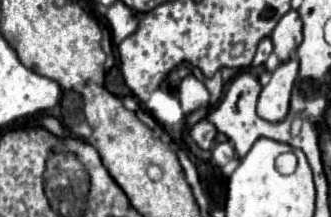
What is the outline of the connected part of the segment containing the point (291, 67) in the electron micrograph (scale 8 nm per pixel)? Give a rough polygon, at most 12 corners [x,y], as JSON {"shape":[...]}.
{"shape":[[298,62],[280,64],[258,98],[258,116],[282,122],[288,116]]}

